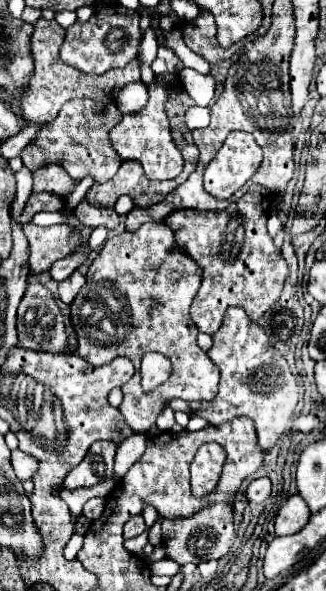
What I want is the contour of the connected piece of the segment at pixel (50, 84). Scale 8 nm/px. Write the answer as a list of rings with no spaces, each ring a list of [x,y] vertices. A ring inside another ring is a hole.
[[[40,18],[34,26],[34,34],[32,34],[32,56],[34,56],[34,76],[32,76],[32,84],[22,92],[20,102],[22,102],[22,110],[24,110],[24,118],[28,122],[38,122],[38,124],[48,124],[52,122],[60,108],[74,98],[94,98],[96,102],[114,102],[118,98],[118,92],[134,80],[140,80],[140,64],[138,60],[130,62],[126,68],[118,68],[118,70],[110,70],[102,76],[92,76],[86,72],[80,72],[68,64],[64,64],[58,56],[60,44],[64,42],[64,34],[66,30],[56,22],[48,22],[44,18]]]

